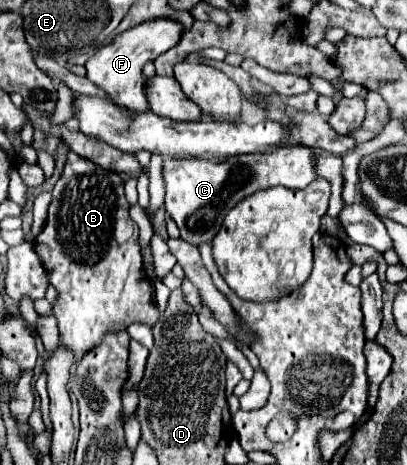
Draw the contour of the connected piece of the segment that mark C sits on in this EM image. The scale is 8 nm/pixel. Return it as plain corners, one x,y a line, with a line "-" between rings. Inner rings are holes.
277,147
271,153
251,153
251,155
233,155
223,159
221,163
213,163
213,159
197,159
197,157
181,157
181,159
165,159
163,181
165,181
165,207
171,219
177,223
181,231
181,239
199,245
203,241
211,241
227,211
233,209
241,199
249,197
259,189
269,189
275,185
305,189
311,181
317,179
315,165
317,153
309,147

